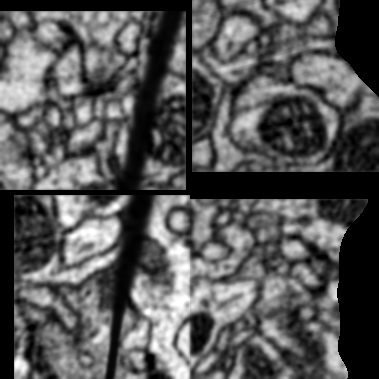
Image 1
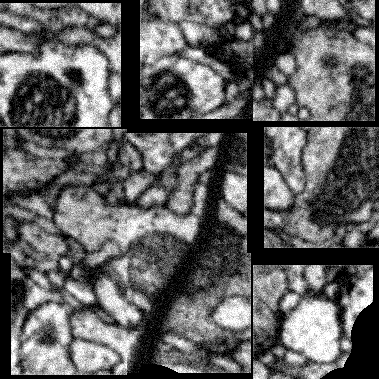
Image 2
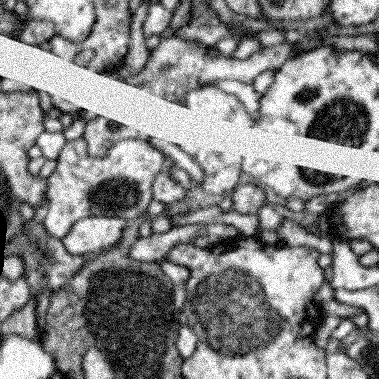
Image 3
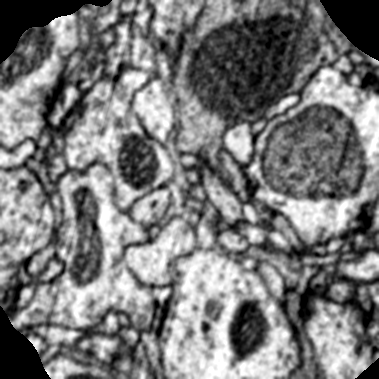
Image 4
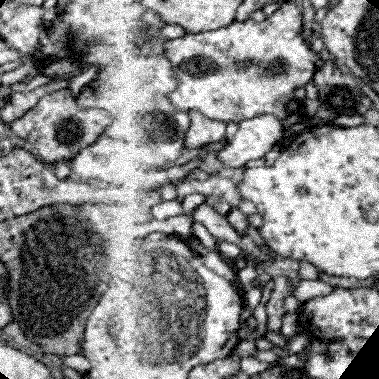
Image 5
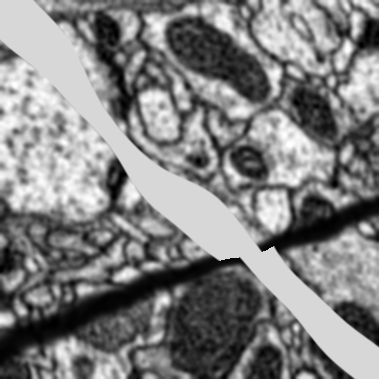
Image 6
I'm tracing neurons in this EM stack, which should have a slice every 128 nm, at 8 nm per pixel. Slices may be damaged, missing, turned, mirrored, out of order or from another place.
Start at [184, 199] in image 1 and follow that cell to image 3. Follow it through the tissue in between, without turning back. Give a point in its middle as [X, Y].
[252, 306]

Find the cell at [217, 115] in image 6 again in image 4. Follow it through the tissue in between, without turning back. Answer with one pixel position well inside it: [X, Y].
[148, 212]

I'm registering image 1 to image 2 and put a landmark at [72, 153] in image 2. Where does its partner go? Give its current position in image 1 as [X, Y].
[261, 166]

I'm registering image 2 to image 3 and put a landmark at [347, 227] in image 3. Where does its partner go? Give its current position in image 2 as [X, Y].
[31, 181]

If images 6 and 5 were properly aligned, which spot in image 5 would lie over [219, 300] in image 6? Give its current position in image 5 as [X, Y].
[67, 260]

